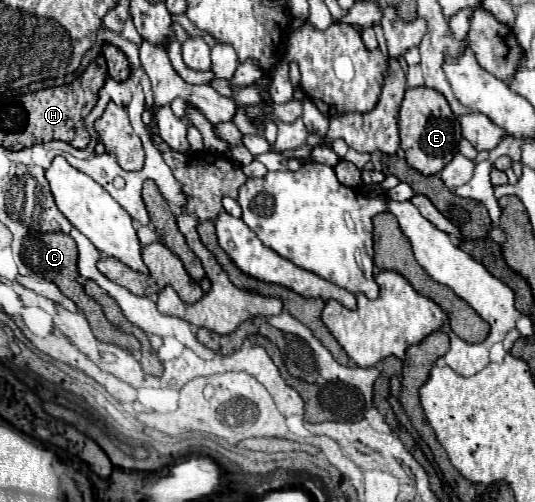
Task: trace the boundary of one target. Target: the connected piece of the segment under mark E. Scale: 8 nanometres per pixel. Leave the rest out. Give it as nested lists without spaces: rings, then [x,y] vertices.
[[[425,86],[409,88],[405,92],[399,112],[399,134],[401,134],[401,148],[405,150],[409,166],[413,166],[425,176],[441,172],[457,154],[457,144],[461,140],[459,124],[443,94]]]

